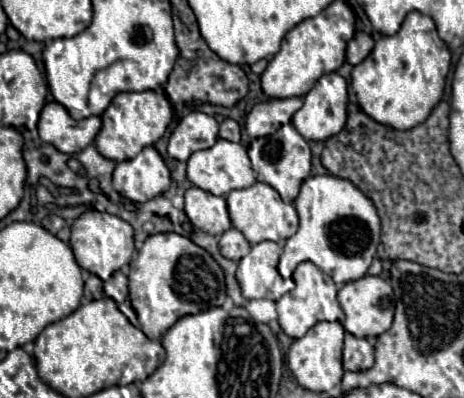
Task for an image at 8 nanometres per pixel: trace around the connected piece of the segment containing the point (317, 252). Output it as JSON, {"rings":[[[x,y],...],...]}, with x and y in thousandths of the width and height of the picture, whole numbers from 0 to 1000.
{"rings":[[[722,440],[662,445],[636,500],[636,525],[644,535],[644,580],[631,595],[623,595],[614,611],[614,646],[623,651],[627,676],[636,676],[653,656],[670,656],[696,686],[705,686],[726,716],[739,716],[791,691],[791,676],[808,646],[808,626],[817,611],[821,555],[813,545],[808,515],[756,455],[744,455]]]}

